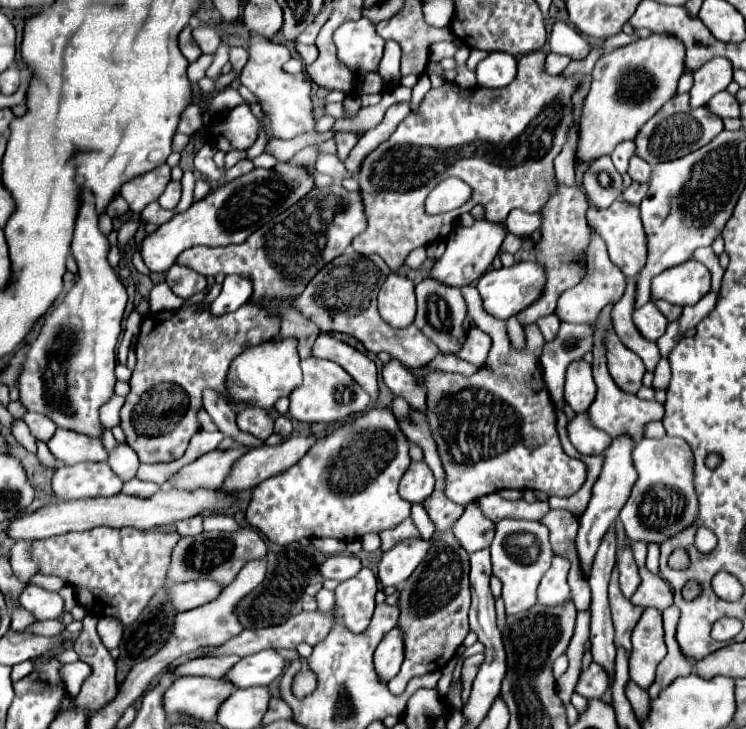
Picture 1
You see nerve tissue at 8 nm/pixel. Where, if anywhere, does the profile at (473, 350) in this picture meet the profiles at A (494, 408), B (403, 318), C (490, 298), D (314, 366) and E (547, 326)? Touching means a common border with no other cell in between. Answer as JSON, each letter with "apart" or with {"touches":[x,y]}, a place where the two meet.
{"A":{"touches":[490,340]},"B":"apart","C":"apart","D":"apart","E":"apart"}

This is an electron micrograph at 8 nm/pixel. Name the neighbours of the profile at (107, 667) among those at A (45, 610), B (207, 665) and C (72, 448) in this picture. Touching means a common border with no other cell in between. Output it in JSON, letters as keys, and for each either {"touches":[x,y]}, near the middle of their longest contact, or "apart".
{"A":"apart","B":"apart","C":"apart"}

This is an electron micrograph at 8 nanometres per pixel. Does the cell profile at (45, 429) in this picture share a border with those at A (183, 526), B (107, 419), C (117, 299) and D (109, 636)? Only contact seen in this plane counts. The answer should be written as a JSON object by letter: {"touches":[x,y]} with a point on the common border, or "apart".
{"A":"apart","B":"apart","C":{"touches":[45,415]},"D":"apart"}

